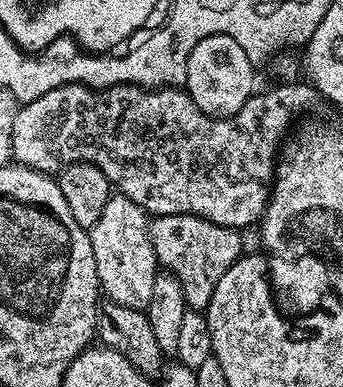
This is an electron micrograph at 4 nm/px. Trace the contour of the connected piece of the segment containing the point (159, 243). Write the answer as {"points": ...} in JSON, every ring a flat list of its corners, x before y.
{"points":[[161,215,149,223,151,244,159,258,160,268,174,275,185,293,185,301,192,312,202,312,217,289,224,273,244,254,243,239,233,227,222,227,196,215]]}

